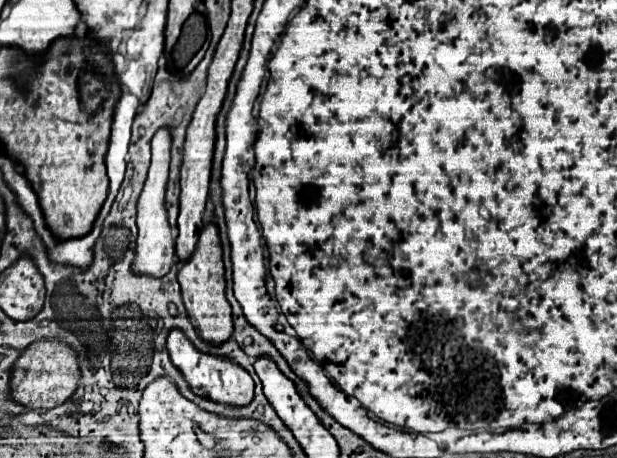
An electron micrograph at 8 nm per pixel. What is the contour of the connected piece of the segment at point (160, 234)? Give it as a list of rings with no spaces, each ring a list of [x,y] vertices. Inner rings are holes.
[[[160,127],[152,139],[152,163],[148,171],[146,185],[142,189],[142,195],[138,199],[138,241],[136,241],[136,259],[134,259],[134,271],[146,273],[154,277],[162,277],[170,271],[176,251],[174,251],[174,237],[168,223],[168,211],[166,211],[166,185],[168,185],[168,167],[170,167],[170,145],[172,145],[172,133],[170,127]]]

